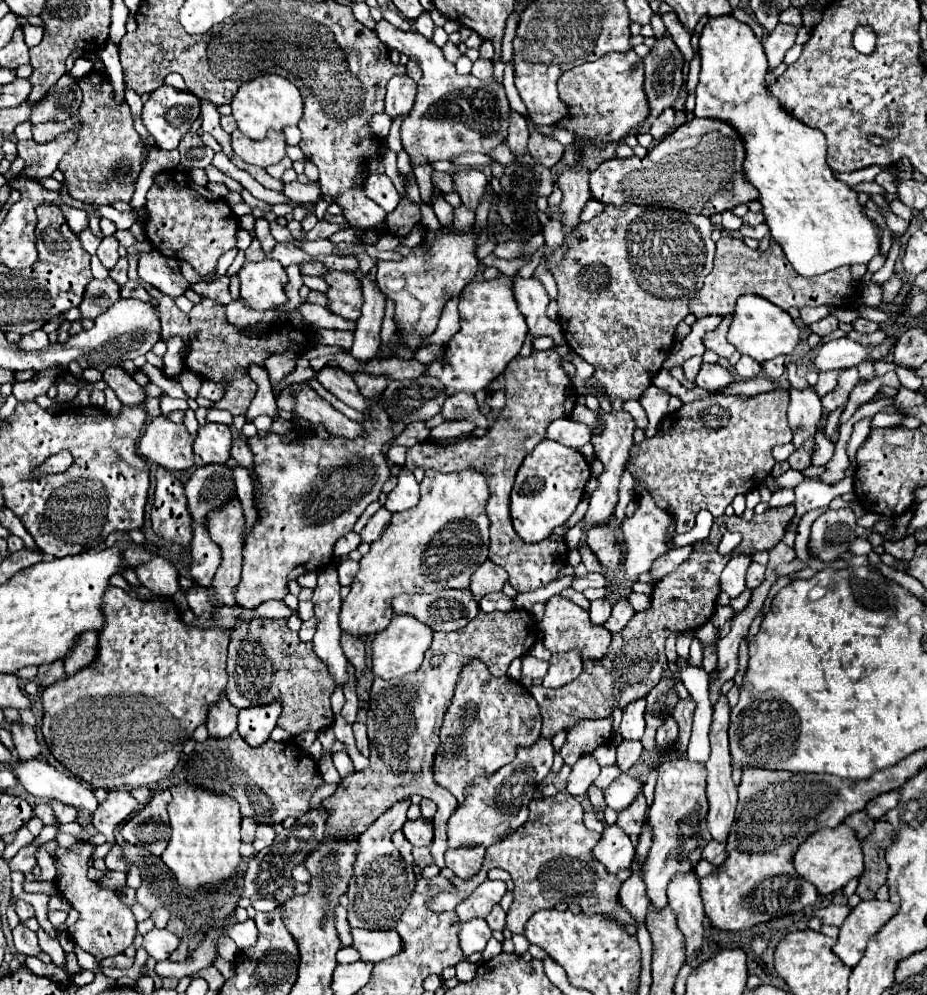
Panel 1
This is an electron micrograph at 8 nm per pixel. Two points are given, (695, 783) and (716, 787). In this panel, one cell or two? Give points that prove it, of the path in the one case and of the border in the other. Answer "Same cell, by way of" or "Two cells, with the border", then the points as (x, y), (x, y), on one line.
Two cells, with the border (705, 766), (706, 796), (709, 804), (706, 826), (708, 827), (709, 833), (711, 833), (712, 838)

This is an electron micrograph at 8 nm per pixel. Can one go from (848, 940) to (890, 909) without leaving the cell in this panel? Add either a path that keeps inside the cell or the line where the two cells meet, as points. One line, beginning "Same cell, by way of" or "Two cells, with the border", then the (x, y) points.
Same cell, by way of (867, 922)

